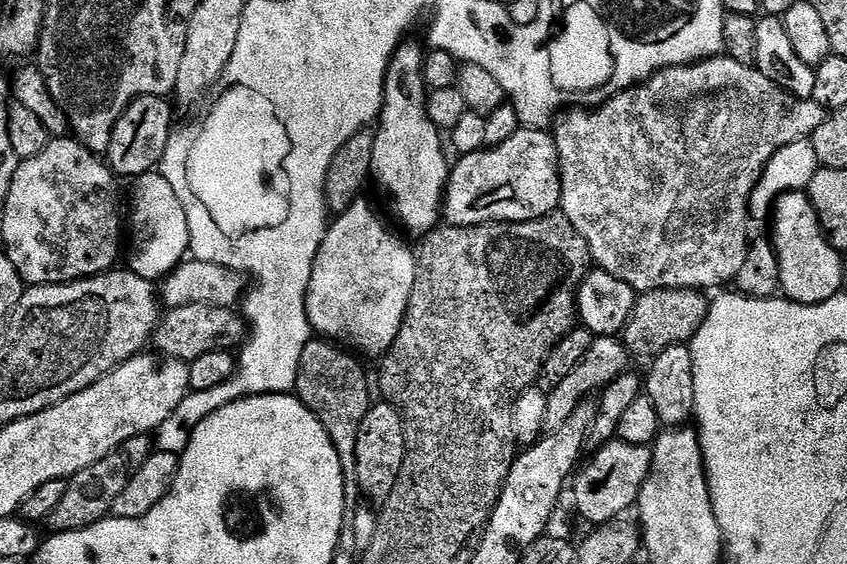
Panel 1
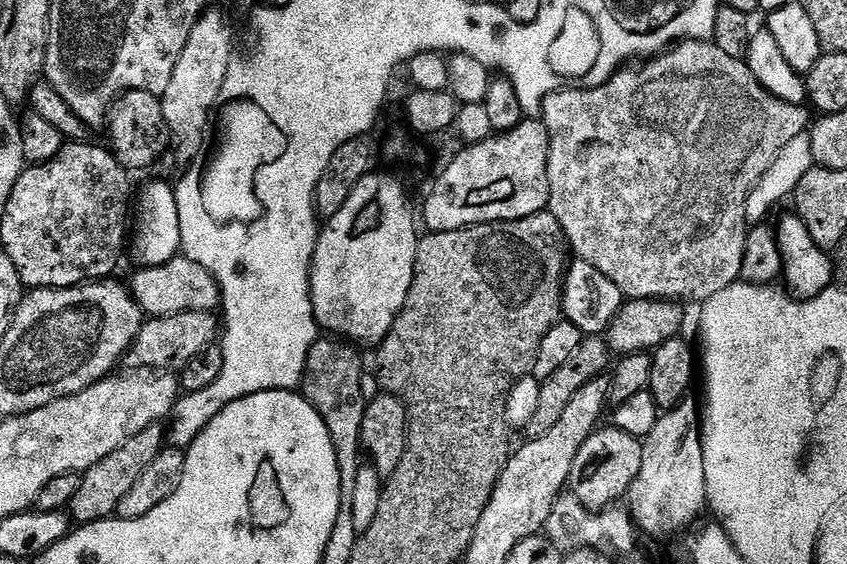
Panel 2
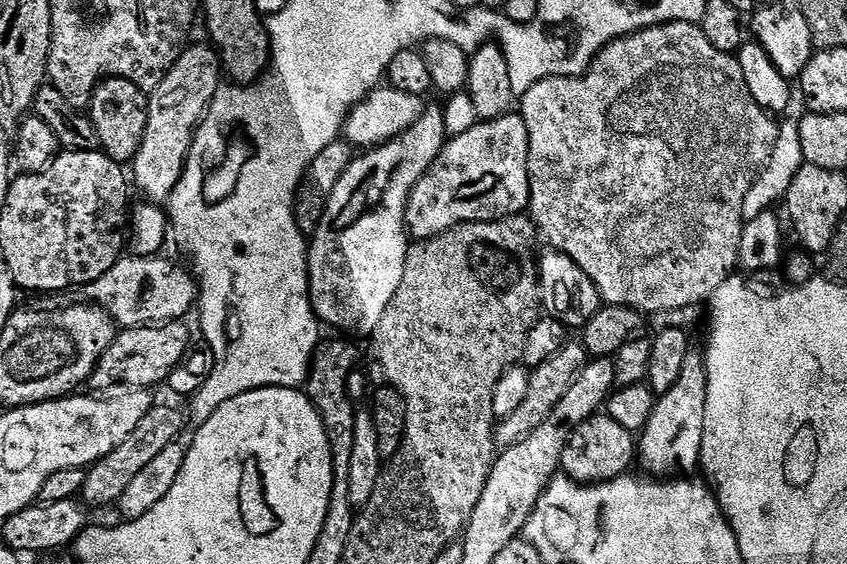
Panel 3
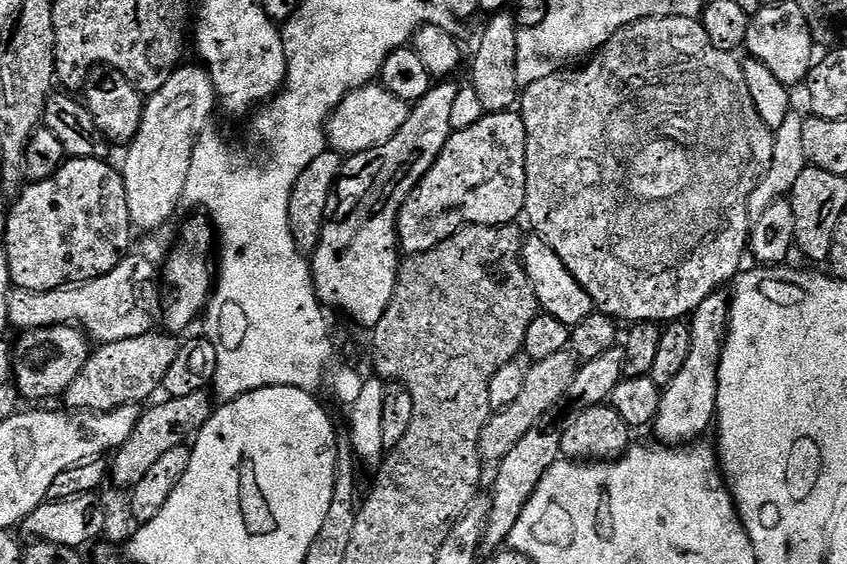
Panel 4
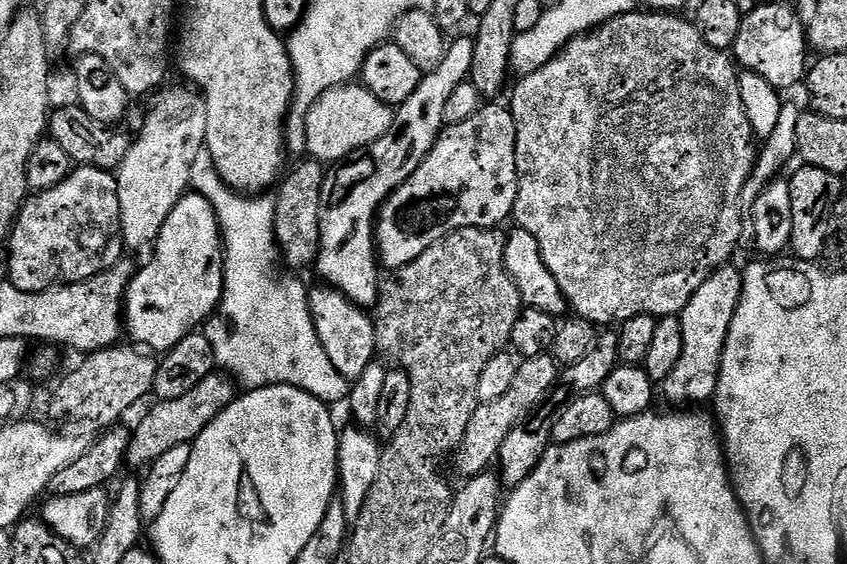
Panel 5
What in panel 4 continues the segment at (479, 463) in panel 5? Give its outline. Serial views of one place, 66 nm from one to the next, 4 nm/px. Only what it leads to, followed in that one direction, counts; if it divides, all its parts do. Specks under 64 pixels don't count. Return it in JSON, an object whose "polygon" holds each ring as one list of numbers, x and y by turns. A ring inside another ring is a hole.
{"polygon":[[570,350,550,354,550,358,535,361,528,368,526,383,522,386,518,398,514,398,514,402,510,402,510,406,493,411,492,417,486,422,480,439,481,461,498,462,502,458,506,458,506,454,510,454,510,450,514,450,514,446,522,438,522,434,530,434,530,430,537,427,545,419,543,416,560,399,563,401,567,397,570,382,574,382,576,377,577,367,577,358]]}

